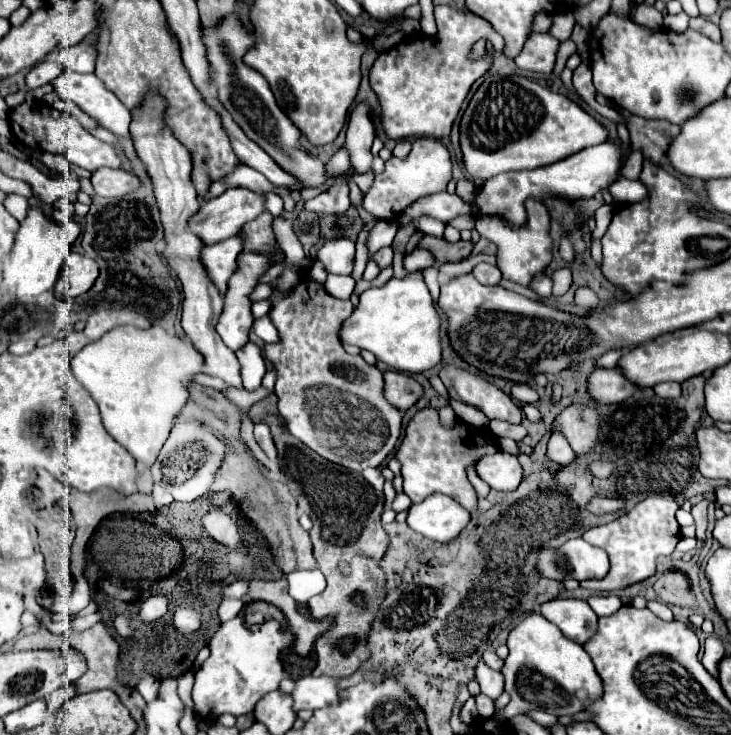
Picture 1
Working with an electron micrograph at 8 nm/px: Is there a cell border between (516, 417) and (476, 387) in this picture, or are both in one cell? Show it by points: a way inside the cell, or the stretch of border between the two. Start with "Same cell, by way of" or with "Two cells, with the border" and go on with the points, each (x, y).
Same cell, by way of (508, 406)

